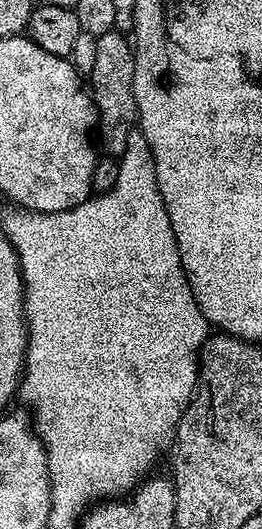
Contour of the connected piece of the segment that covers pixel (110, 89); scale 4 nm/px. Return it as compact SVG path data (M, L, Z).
M113 29L96 36L94 69L90 76L90 94L96 105L98 147L108 157L119 157L124 152L126 137L130 137L138 123L134 101L134 47L127 34L119 35L118 32Z

